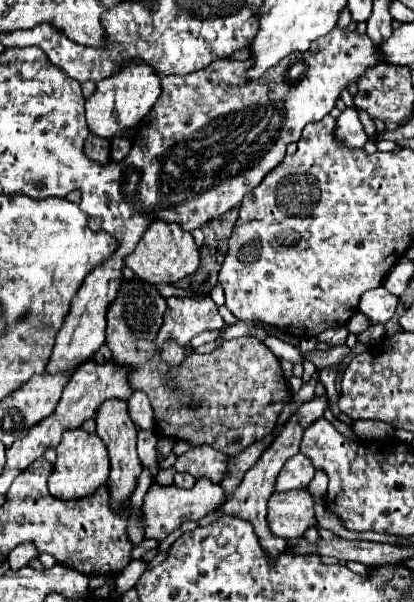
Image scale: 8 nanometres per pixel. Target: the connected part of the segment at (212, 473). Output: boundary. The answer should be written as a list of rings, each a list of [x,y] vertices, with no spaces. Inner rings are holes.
[[[195,446],[177,458],[175,470],[195,478],[209,478],[213,484],[219,484],[229,472],[229,456],[217,452],[213,446]]]

